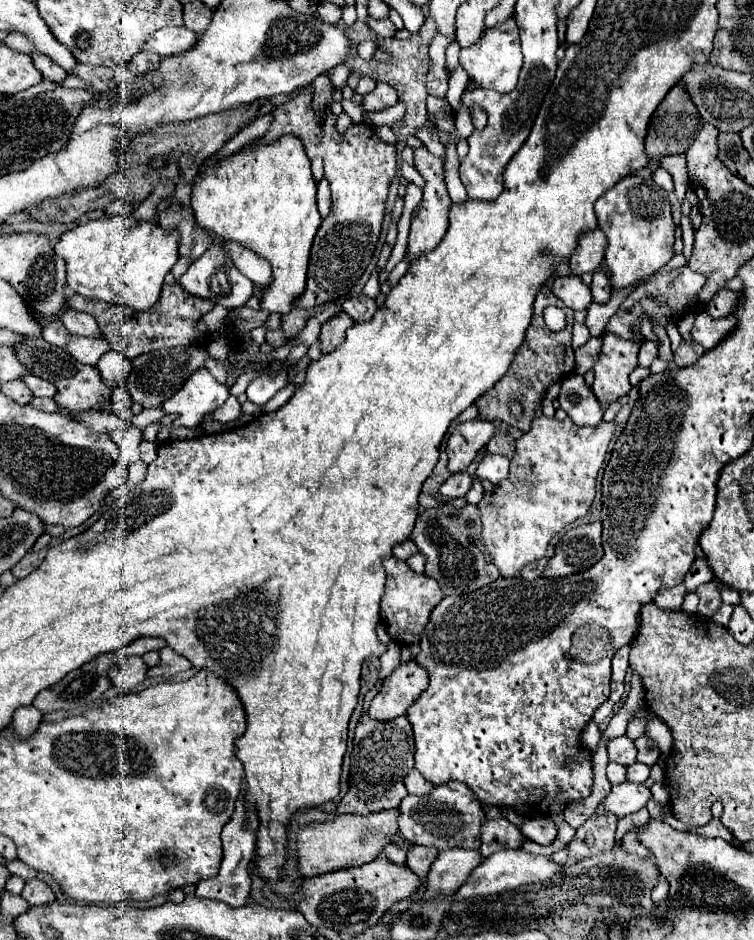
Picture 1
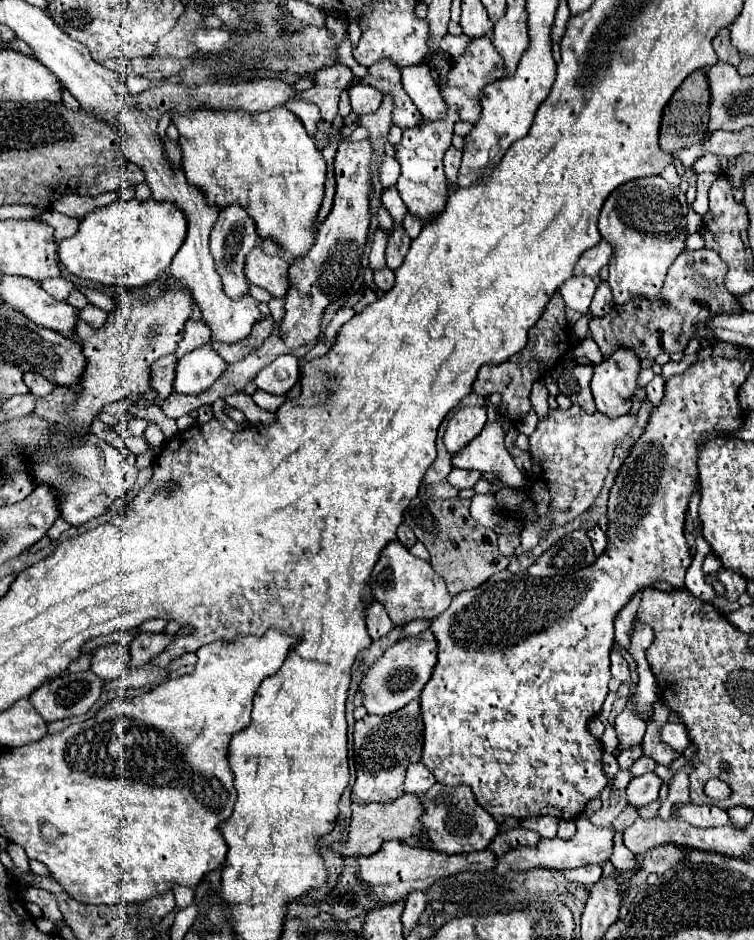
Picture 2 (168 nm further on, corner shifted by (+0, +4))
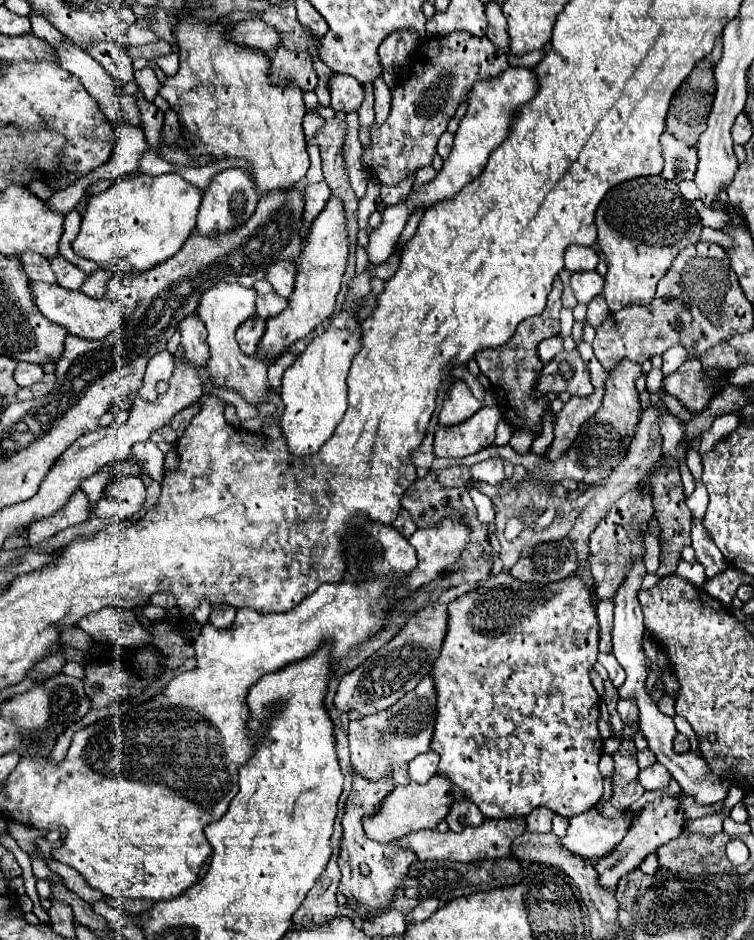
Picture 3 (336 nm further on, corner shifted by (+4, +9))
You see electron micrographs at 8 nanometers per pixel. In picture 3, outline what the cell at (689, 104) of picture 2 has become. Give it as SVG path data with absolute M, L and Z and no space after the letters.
M702 59L692 69L688 79L676 89L670 109L668 109L668 117L666 117L666 131L670 135L674 135L676 139L688 143L690 147L696 145L700 133L706 127L706 117L708 117L712 101L714 101L714 91L716 91L716 83L714 83L714 73L712 73L712 63L708 59Z

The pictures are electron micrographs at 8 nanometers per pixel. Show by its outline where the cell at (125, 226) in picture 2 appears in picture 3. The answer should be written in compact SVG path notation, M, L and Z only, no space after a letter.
M180 175L118 179L104 193L88 199L88 209L82 217L80 233L72 241L72 249L78 257L96 261L110 275L148 271L180 251L196 227L200 201L200 191Z

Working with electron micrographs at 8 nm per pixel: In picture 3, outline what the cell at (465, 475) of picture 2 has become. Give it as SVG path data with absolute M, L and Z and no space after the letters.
M488 459L482 463L476 463L470 467L472 481L484 481L490 485L498 485L504 481L504 469L502 469L502 459Z

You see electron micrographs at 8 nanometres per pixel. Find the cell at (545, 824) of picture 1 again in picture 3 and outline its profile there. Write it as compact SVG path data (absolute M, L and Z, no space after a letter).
M538 807L526 817L526 829L532 833L548 833L552 829L552 817L554 813L550 809Z

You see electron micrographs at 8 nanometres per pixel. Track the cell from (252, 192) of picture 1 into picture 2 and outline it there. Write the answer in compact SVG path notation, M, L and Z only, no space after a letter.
M276 106L270 112L256 114L238 110L220 112L208 108L186 110L184 114L172 110L170 118L180 132L180 146L184 152L182 168L186 172L188 182L204 190L208 202L216 204L218 208L240 202L240 206L246 208L252 220L256 220L256 230L260 238L274 238L292 258L304 256L308 252L308 246L312 246L316 234L314 218L324 198L326 162L314 140L306 134L300 118L284 106Z

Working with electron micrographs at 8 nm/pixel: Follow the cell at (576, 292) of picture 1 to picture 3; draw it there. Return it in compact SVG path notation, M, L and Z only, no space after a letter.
M596 271L586 273L570 273L570 289L574 291L574 297L578 303L588 303L592 297L600 295L604 287L604 279Z

